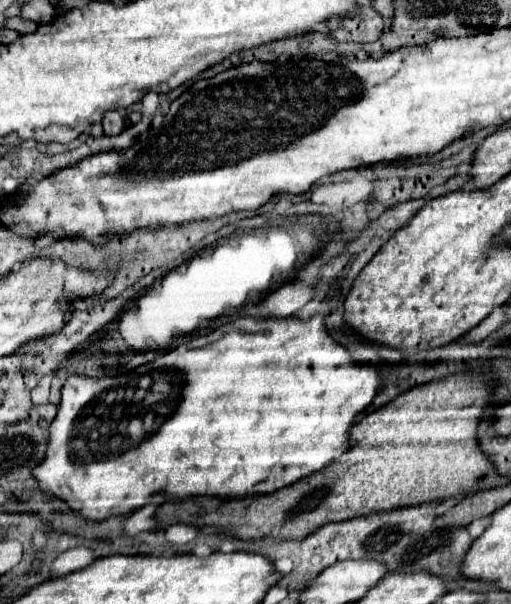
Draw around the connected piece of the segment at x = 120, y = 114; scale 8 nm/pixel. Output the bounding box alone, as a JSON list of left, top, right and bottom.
[102,110,124,136]

